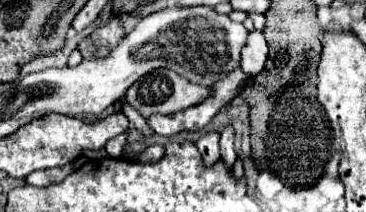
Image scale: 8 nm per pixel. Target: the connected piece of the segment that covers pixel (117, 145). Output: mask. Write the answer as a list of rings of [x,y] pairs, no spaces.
[[[125,131],[125,133],[121,133],[119,137],[111,139],[111,141],[105,145],[105,149],[109,151],[109,155],[111,155],[111,157],[119,157],[119,155],[123,153],[123,149],[125,149],[125,143],[127,143],[127,131]]]

